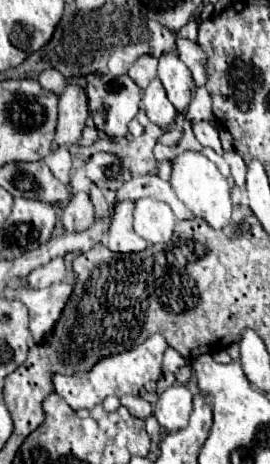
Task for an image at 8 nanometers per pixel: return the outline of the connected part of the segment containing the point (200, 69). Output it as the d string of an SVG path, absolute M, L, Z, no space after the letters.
M177 38L177 54L183 60L183 64L191 70L191 76L195 80L195 86L201 88L207 82L207 56L201 50L197 42L189 42L183 38Z

